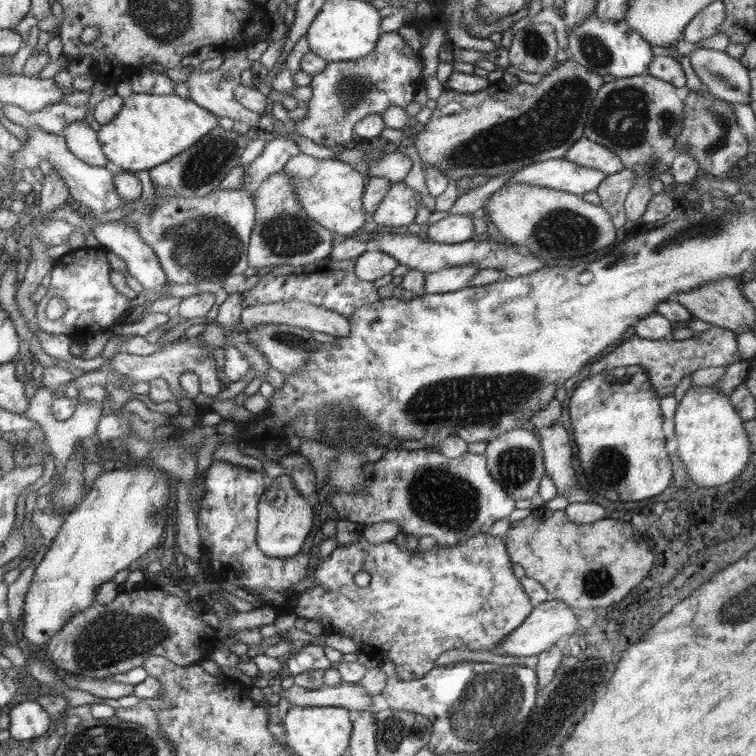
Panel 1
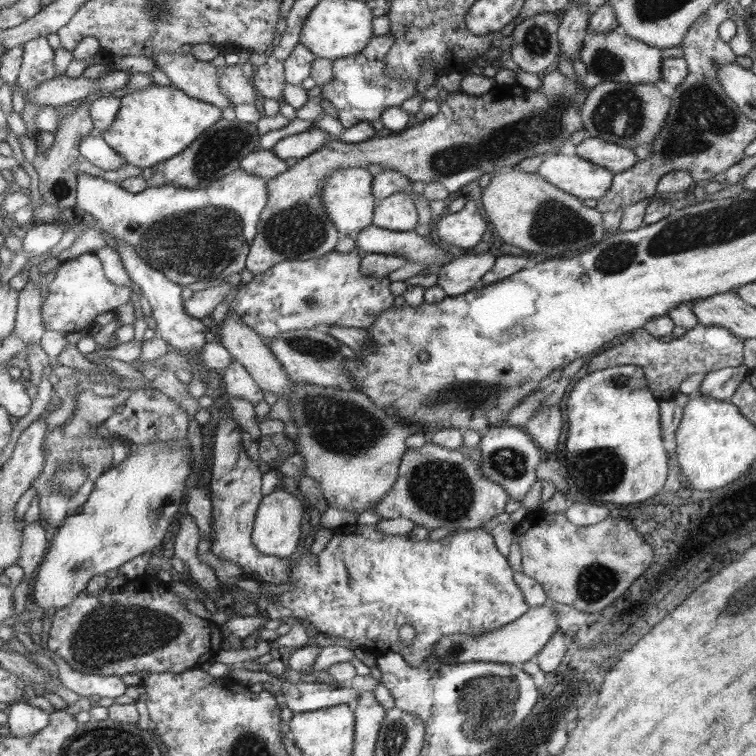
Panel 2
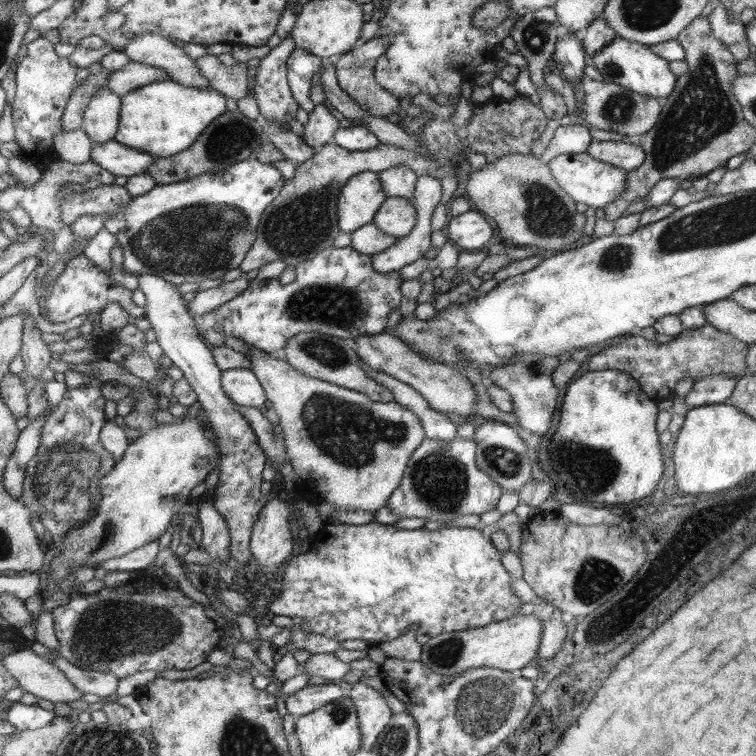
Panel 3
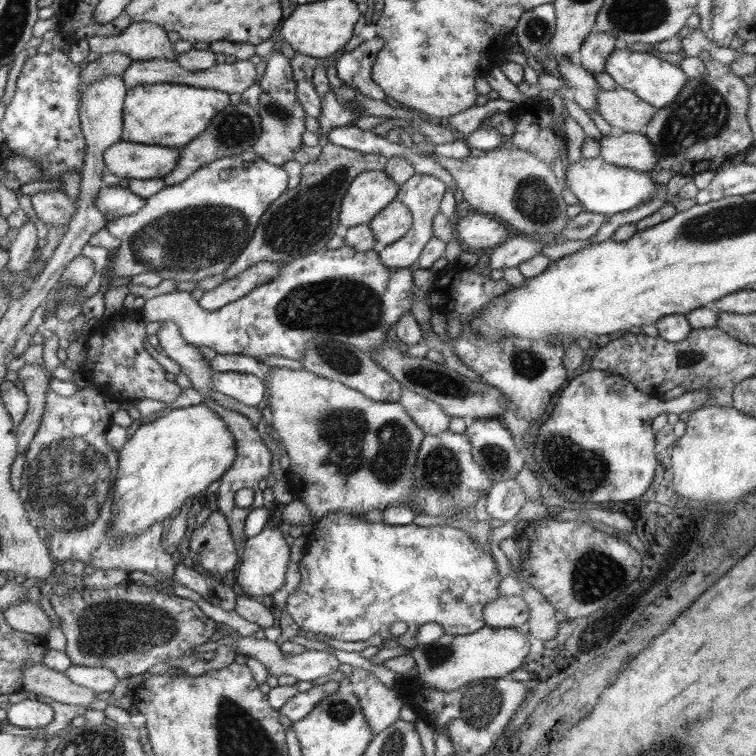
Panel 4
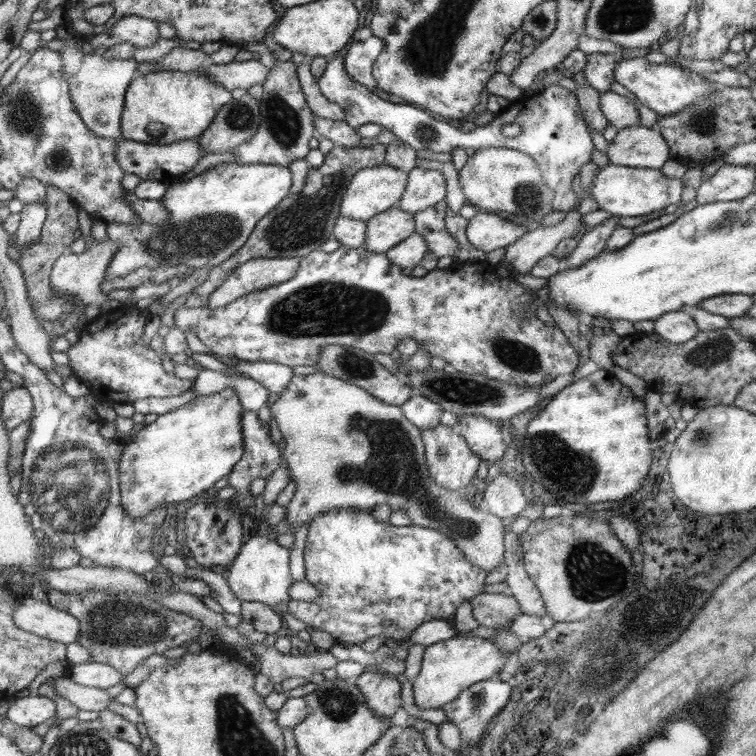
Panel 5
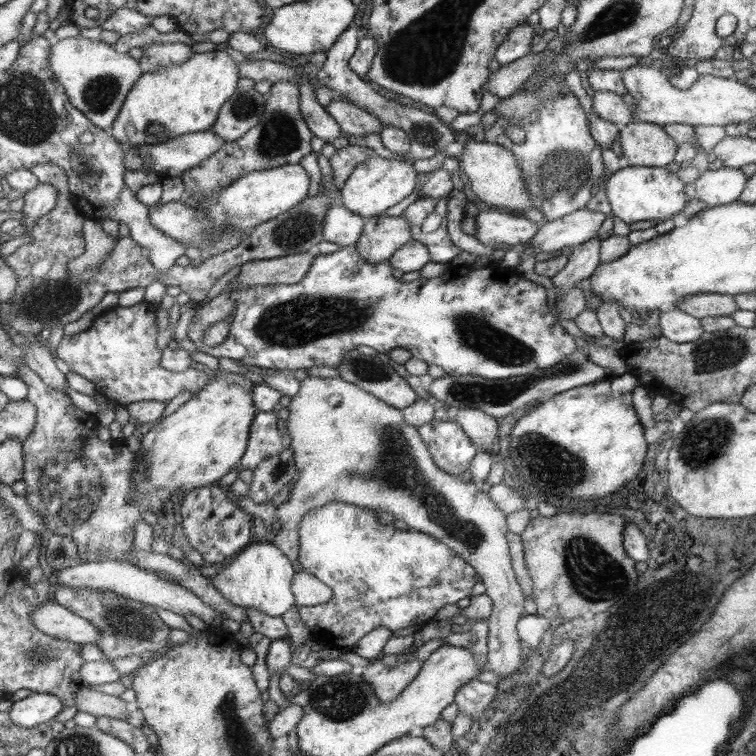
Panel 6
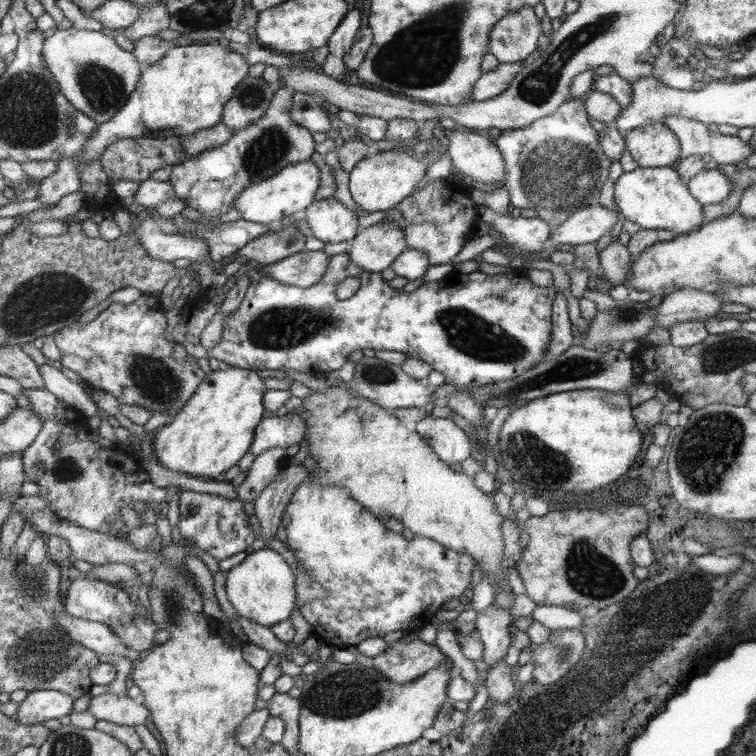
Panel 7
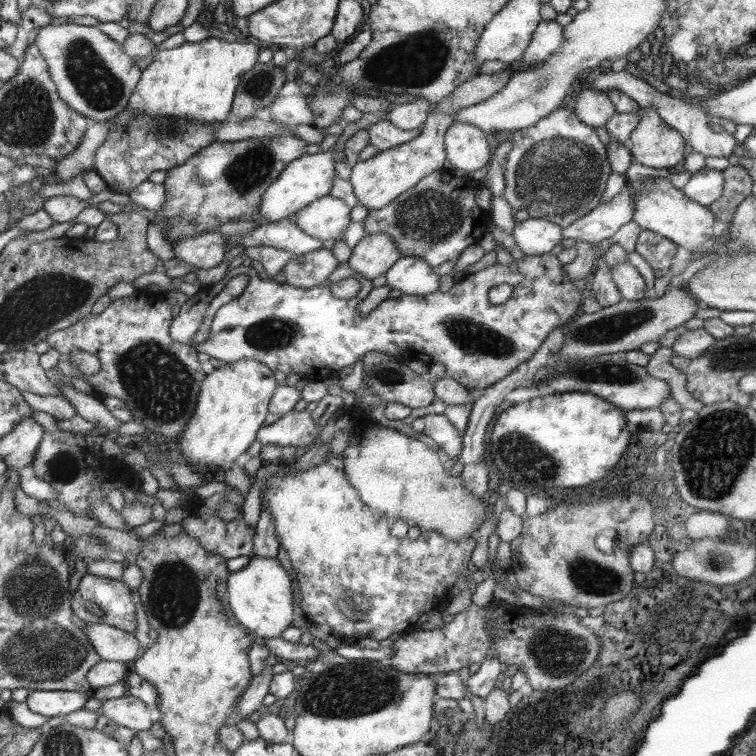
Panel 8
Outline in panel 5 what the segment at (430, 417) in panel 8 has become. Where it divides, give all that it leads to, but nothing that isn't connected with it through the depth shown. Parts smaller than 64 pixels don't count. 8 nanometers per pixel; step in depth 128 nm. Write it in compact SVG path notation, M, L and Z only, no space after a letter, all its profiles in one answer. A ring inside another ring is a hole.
M442 423L432 429L422 430L422 438L426 444L427 468L434 482L452 491L462 491L470 486L471 480L476 478L481 458L471 449L467 439L456 428Z

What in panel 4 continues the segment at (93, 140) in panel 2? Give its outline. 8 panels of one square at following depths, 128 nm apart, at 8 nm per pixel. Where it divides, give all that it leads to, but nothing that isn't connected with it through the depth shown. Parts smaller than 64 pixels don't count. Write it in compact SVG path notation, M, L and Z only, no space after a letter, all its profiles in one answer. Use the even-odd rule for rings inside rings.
M120 140L106 150L107 170L119 178L150 180L170 174L180 158L180 148Z

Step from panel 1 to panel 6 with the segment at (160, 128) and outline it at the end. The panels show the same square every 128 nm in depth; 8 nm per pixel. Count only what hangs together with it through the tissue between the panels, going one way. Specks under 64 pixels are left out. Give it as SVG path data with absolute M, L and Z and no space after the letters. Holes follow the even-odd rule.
M224 50L194 53L180 65L160 67L143 73L134 88L127 94L118 120L110 133L128 145L163 143L188 133L210 131L218 120L220 109L237 91L240 80L239 63ZM150 124L160 124L164 131L156 136L148 133Z

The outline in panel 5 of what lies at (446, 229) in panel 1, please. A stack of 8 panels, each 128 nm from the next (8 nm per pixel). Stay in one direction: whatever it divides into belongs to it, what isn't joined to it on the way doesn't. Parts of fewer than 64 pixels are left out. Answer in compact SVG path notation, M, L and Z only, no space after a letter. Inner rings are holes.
M480 212L469 220L465 232L467 240L475 248L490 253L514 244L529 231L525 226L513 224L496 216L496 213Z

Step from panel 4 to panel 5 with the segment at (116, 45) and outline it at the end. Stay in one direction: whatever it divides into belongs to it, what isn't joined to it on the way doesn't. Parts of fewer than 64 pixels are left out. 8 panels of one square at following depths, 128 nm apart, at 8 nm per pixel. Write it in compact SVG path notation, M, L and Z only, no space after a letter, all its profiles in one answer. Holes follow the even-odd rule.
M130 15L118 19L108 31L108 40L104 42L106 46L126 42L134 45L134 48L144 48L152 46L158 38L158 22L152 19L140 18Z

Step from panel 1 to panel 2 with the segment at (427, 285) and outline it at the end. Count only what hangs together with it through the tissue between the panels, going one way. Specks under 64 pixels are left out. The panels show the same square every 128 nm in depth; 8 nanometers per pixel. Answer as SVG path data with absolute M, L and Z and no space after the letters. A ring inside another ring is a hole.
M490 253L459 256L449 264L441 266L436 285L440 286L447 296L466 294L490 272L496 260L497 257Z

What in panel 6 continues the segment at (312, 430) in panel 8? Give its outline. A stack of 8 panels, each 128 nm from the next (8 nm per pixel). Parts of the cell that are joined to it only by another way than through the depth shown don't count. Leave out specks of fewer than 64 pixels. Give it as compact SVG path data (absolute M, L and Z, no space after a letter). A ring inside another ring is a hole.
M274 411L258 412L254 424L251 425L250 440L247 452L244 453L243 461L236 472L239 474L242 468L247 467L250 471L260 462L279 455L290 446L290 433L282 432L278 428L278 415Z

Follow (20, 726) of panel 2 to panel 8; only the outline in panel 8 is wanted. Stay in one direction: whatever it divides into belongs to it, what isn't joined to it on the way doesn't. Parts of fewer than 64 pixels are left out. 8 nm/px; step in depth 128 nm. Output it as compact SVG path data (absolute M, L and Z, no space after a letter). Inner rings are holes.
M34 690L27 697L26 702L33 713L50 718L84 709L86 702L91 697L92 692L78 692L76 690Z

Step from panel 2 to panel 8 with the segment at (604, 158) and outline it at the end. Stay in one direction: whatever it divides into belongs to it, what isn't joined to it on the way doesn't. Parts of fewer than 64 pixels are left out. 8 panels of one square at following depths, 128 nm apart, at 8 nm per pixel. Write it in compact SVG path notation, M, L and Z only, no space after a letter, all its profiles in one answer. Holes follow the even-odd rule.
M646 107L638 128L631 134L630 152L634 160L650 168L670 168L686 156L686 144L680 131L660 118L656 109Z

